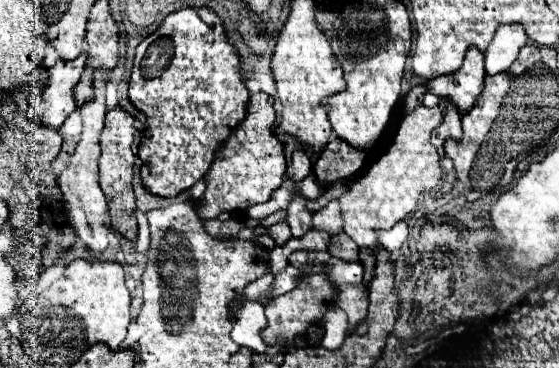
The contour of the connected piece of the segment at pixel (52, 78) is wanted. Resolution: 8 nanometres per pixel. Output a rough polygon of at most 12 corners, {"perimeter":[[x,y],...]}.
{"perimeter":[[86,56],[48,68],[36,126],[58,130],[76,110]]}

